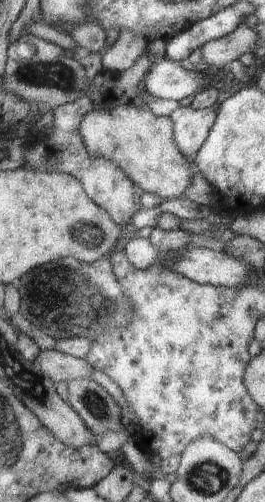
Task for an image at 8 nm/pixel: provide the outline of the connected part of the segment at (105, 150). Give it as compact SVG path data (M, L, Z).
M120 105L115 106L110 110L96 109L92 112L87 112L87 114L84 115L83 121L80 123L79 133L81 134L82 142L84 143L84 146L86 147L86 150L91 157L102 157L107 161L116 163L119 168L123 170L123 173L127 176L127 178L132 180L134 184L137 184L144 193L152 193L158 195L165 202L167 202L168 199L172 198L183 198L187 188L192 182L192 173L198 173L197 163L195 160L190 161L183 155L183 152L180 152L180 149L176 146L175 140L173 139L172 119L170 117L157 117L149 108L144 106L137 107L136 105Z

